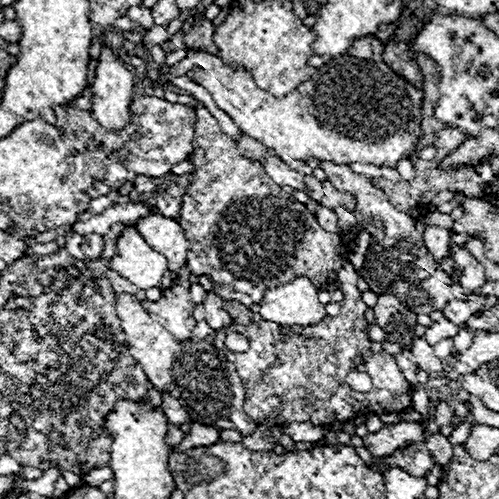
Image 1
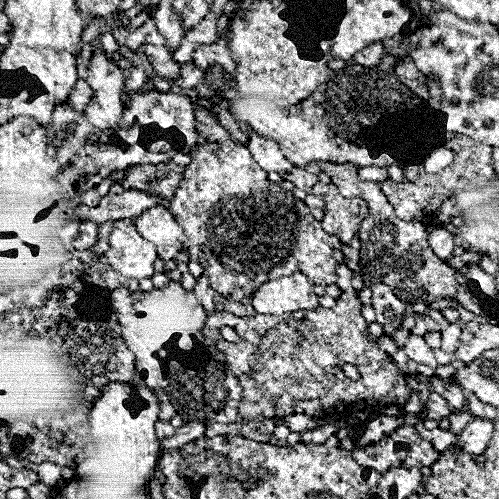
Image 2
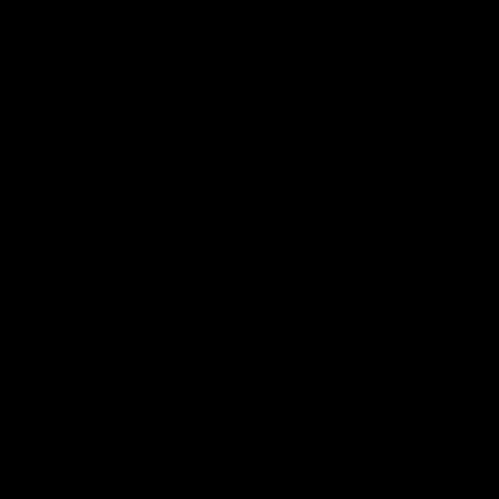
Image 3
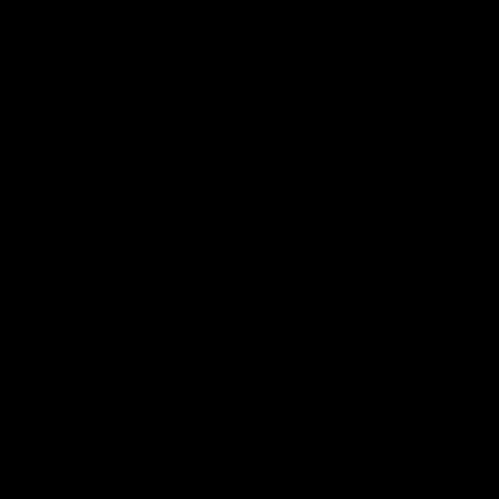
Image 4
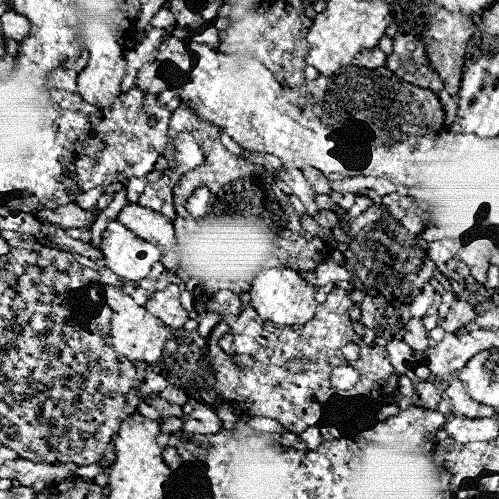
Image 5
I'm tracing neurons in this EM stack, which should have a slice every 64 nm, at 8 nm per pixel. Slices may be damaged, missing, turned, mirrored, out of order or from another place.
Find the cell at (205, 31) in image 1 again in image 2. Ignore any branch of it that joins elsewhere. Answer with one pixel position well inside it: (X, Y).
(206, 56)

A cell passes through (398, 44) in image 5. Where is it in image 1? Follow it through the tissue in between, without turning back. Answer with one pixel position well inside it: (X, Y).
(396, 53)

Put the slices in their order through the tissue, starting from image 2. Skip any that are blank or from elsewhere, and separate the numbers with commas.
2, 1, 5

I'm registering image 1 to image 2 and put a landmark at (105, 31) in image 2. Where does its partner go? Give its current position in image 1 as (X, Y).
(113, 39)

